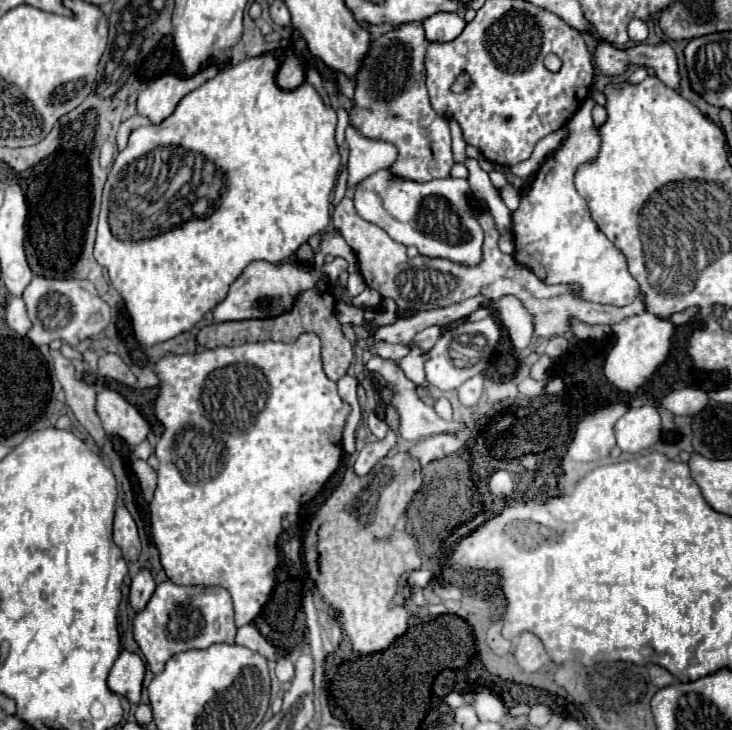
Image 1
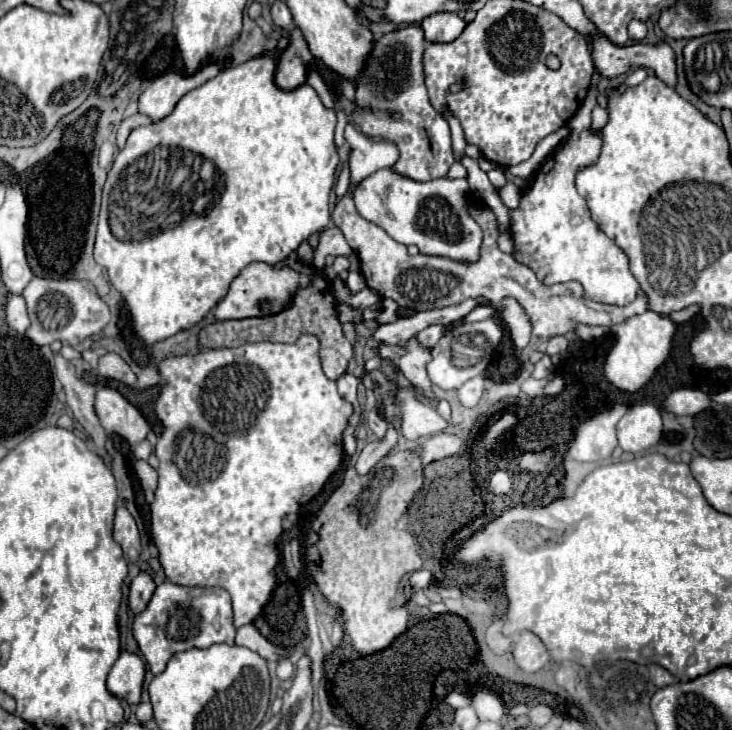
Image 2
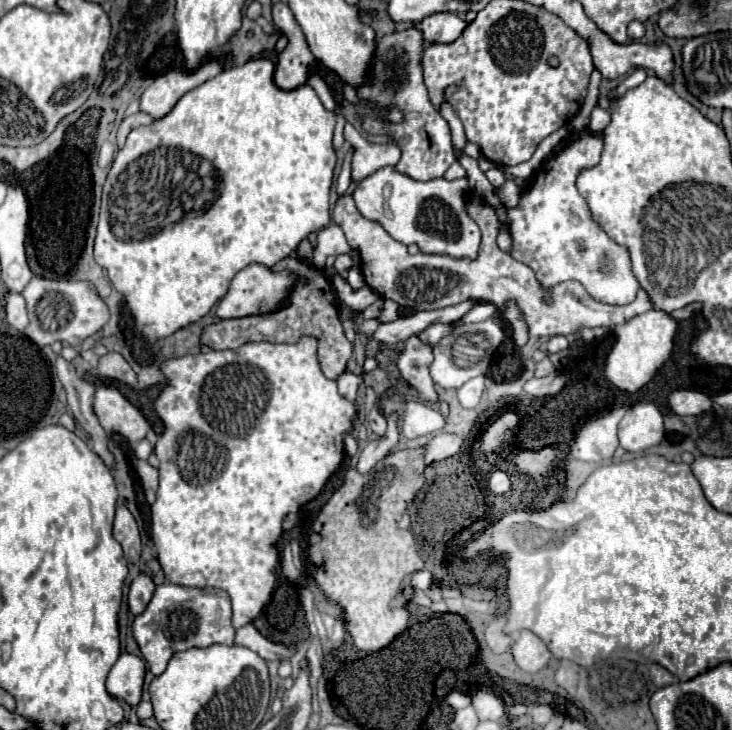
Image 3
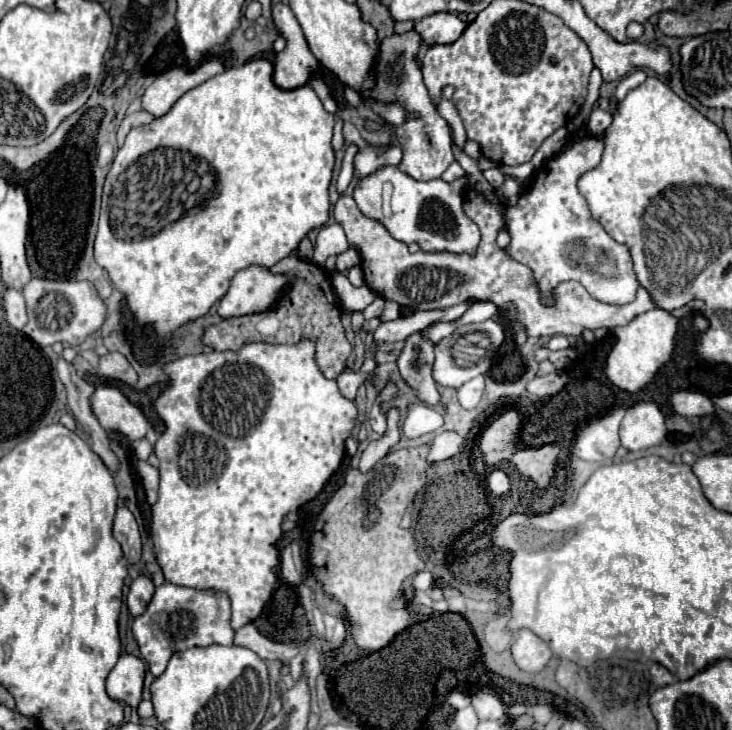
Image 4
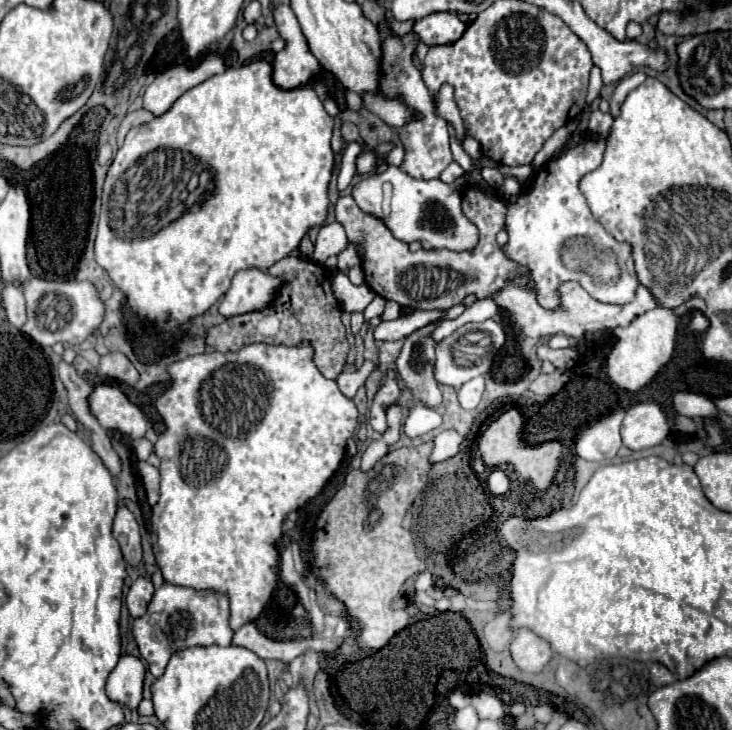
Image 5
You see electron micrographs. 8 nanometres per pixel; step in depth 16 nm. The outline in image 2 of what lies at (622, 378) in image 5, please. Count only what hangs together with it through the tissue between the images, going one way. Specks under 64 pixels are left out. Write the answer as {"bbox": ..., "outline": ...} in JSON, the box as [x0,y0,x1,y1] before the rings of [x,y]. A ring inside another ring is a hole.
{"bbox":[604,310,676,392],"outline":[[[648,310],[644,314],[634,316],[632,320],[612,326],[612,332],[616,336],[616,344],[606,356],[604,376],[620,390],[638,392],[654,376],[654,372],[668,360],[672,350],[672,338],[676,332],[676,322],[666,314]]]}

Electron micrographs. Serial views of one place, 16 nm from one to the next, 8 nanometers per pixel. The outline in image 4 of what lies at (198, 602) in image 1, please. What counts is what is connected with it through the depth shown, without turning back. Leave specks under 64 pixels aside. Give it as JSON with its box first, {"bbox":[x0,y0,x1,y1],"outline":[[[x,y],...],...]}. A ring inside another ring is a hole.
{"bbox":[132,582,234,676],"outline":[[[164,582],[156,588],[148,610],[134,620],[132,634],[138,642],[142,658],[154,676],[160,676],[172,656],[172,652],[186,650],[192,646],[230,646],[234,630],[230,628],[230,604],[224,592],[216,590],[194,590]]]}

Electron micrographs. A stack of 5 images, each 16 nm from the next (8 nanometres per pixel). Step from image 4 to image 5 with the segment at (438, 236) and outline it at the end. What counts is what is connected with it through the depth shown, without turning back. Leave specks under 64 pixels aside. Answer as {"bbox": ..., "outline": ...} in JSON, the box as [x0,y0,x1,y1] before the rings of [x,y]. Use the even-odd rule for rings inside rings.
{"bbox":[352,166,478,250],"outline":[[[390,166],[386,172],[374,174],[366,180],[360,180],[354,188],[352,188],[352,196],[358,207],[376,218],[382,218],[384,224],[388,226],[395,238],[404,240],[410,244],[412,240],[420,240],[424,248],[450,248],[450,250],[470,250],[476,246],[478,242],[478,230],[476,226],[462,214],[460,208],[460,190],[466,184],[464,178],[456,180],[454,184],[444,184],[440,180],[416,180],[414,176],[408,176],[404,170],[400,170],[398,166]],[[372,178],[380,180],[380,184],[368,184]]]}

